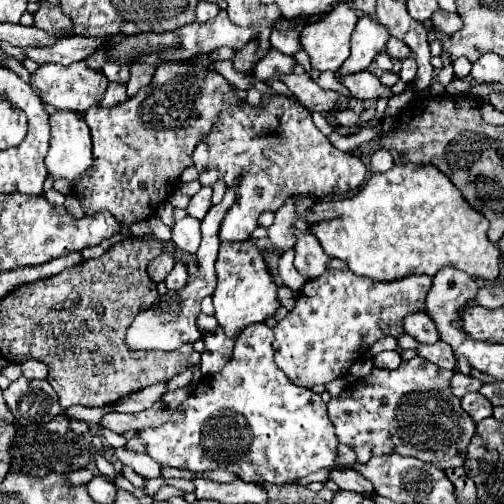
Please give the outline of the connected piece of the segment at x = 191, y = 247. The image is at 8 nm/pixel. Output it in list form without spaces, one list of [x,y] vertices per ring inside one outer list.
[[[186,216],[186,218],[178,220],[172,226],[172,242],[180,250],[194,254],[200,246],[200,222],[194,220],[192,216]]]

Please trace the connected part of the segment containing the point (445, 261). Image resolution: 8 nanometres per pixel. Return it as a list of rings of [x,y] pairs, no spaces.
[[[396,164],[388,172],[372,174],[370,180],[360,188],[358,194],[348,198],[320,200],[310,210],[310,214],[336,212],[336,218],[320,220],[310,226],[310,232],[320,240],[324,252],[332,258],[340,258],[358,276],[368,276],[380,282],[392,282],[408,274],[428,274],[434,276],[444,266],[454,266],[474,278],[496,280],[500,272],[498,256],[500,248],[490,244],[486,238],[488,220],[470,208],[454,184],[438,172],[434,166],[422,164]]]

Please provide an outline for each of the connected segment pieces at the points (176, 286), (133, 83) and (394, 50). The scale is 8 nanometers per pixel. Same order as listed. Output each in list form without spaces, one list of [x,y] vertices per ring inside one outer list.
[[[178,262],[178,264],[172,268],[172,272],[166,276],[166,280],[164,280],[164,284],[166,284],[170,290],[180,290],[180,288],[186,286],[186,282],[188,282],[188,268],[186,268],[186,264],[182,264],[182,262]]]
[[[132,64],[132,66],[130,66],[130,80],[128,80],[128,84],[126,84],[128,96],[136,96],[138,90],[152,80],[154,70],[156,70],[156,68],[154,68],[154,66],[148,66],[148,64]]]
[[[390,38],[388,44],[386,44],[386,54],[390,58],[398,58],[398,60],[404,60],[406,56],[410,56],[410,48],[402,42],[402,40],[396,40],[396,38]]]

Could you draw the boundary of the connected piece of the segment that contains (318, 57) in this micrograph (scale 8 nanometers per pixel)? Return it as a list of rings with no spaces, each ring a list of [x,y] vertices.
[[[346,2],[336,4],[322,20],[310,22],[300,34],[300,44],[310,56],[310,62],[320,72],[338,72],[350,56],[350,36],[358,22],[356,10]]]

